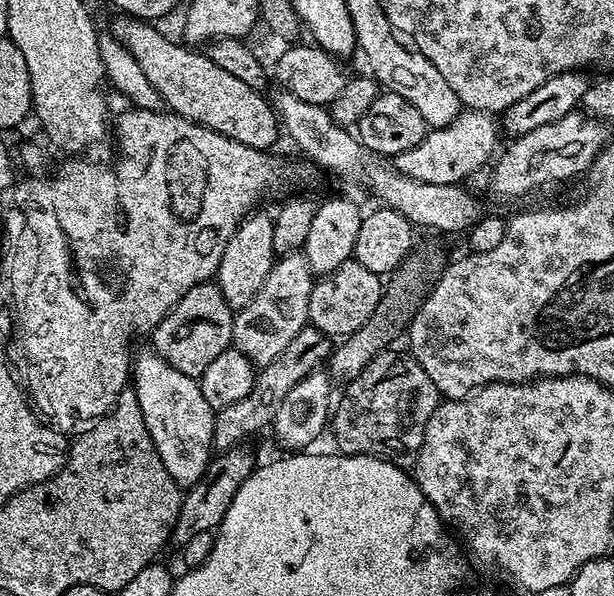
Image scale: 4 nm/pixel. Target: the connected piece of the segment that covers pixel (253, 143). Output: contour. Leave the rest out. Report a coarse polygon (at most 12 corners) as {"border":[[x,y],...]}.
{"border":[[151,22],[111,30],[161,104],[250,149],[282,131],[261,92]]}

